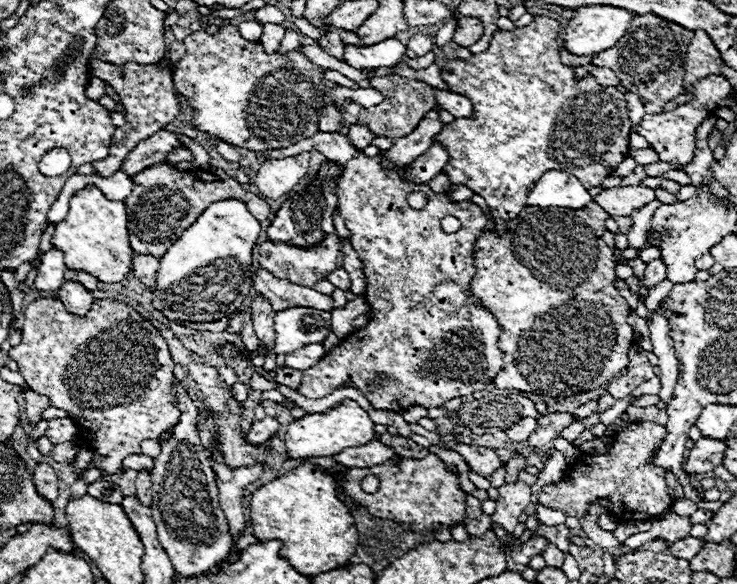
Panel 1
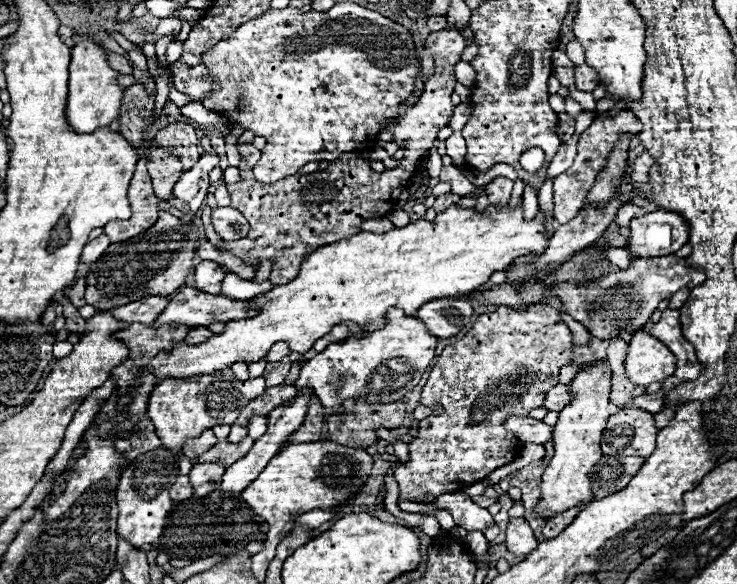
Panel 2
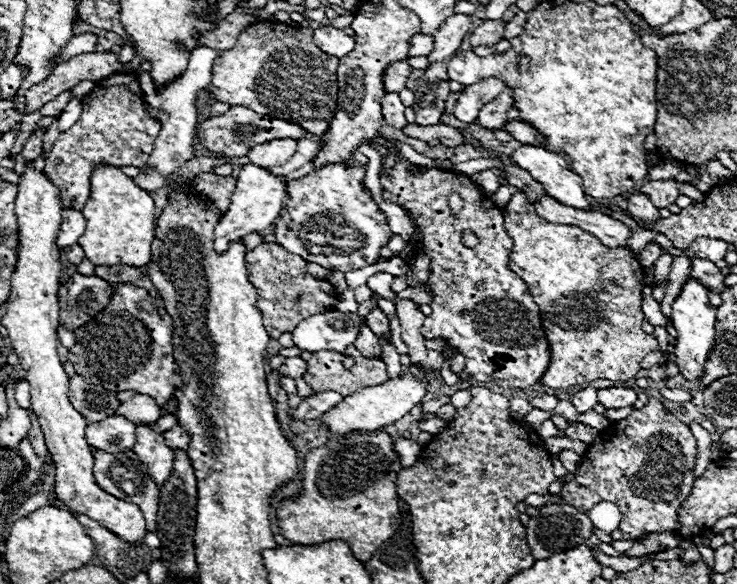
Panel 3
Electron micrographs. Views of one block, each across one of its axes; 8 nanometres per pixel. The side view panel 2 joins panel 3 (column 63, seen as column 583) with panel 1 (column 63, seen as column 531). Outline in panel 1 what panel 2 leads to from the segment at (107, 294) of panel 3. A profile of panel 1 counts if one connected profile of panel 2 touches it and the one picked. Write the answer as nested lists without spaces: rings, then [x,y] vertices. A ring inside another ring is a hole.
[[[72,280],[64,282],[56,294],[60,302],[64,304],[64,308],[68,308],[68,312],[76,316],[86,316],[86,312],[90,310],[90,304],[94,302],[92,294],[82,284],[72,282]]]

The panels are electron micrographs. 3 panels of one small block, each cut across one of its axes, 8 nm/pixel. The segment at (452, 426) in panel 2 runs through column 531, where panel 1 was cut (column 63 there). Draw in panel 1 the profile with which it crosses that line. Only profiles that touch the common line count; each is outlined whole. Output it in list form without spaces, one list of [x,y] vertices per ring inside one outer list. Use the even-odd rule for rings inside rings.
[[[38,298],[34,300],[32,304],[26,306],[24,310],[24,326],[22,326],[22,342],[14,348],[10,348],[10,358],[18,362],[20,366],[20,374],[22,378],[26,380],[26,384],[30,386],[30,390],[34,392],[40,392],[44,396],[48,396],[50,400],[50,406],[54,408],[60,408],[64,410],[72,422],[78,426],[80,424],[80,430],[84,432],[84,438],[88,442],[78,442],[78,444],[84,444],[86,448],[90,448],[94,452],[94,458],[92,462],[88,464],[88,468],[100,468],[104,476],[112,476],[112,474],[118,474],[118,472],[124,472],[122,468],[122,462],[124,458],[128,458],[130,454],[140,454],[140,442],[142,440],[148,440],[148,438],[158,438],[160,434],[164,434],[168,428],[176,426],[178,420],[180,420],[180,410],[176,408],[176,398],[172,396],[170,392],[170,382],[172,382],[172,368],[174,368],[174,362],[170,358],[170,352],[168,352],[168,344],[164,342],[164,338],[158,334],[158,330],[148,322],[144,320],[138,312],[134,312],[130,306],[126,304],[120,304],[120,302],[114,302],[114,300],[96,300],[90,308],[90,312],[86,316],[72,316],[70,312],[64,310],[62,302],[60,300],[54,300],[54,298]]]

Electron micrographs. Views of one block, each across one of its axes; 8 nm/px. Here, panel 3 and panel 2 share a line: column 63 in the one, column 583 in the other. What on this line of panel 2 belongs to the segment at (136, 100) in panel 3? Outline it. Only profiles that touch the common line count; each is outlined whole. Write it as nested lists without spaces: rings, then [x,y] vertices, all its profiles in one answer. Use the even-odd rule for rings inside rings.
[[[618,112],[618,114],[614,114],[614,118],[610,114],[598,114],[594,118],[594,122],[580,134],[578,154],[576,154],[574,164],[566,172],[562,172],[560,176],[554,178],[554,218],[558,224],[570,222],[582,210],[584,200],[586,200],[586,190],[592,188],[598,172],[604,168],[606,156],[614,148],[618,136],[622,132],[628,132],[630,138],[634,138],[640,130],[642,130],[640,120],[632,112]]]

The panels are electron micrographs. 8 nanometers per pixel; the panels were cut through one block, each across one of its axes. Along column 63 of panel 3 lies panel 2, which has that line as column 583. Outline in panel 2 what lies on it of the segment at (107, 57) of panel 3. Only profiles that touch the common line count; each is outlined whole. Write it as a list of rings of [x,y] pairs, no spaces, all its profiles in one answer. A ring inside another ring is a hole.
[[[588,64],[574,68],[574,80],[580,92],[592,92],[598,86],[598,74]]]

